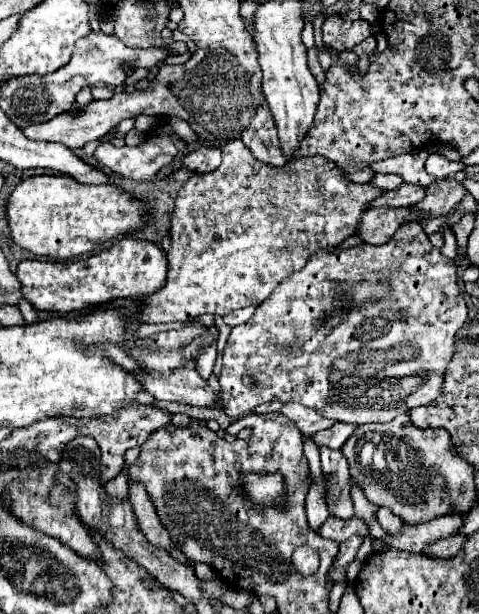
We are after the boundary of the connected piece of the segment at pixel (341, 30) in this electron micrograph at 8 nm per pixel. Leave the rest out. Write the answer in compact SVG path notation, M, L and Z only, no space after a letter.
M326 16L322 24L322 34L324 34L324 44L330 48L336 48L338 52L342 50L352 50L358 42L368 38L372 34L372 24L366 20L356 20L356 22L346 22L340 16Z

